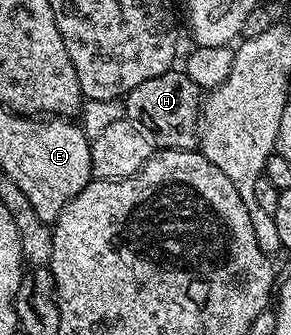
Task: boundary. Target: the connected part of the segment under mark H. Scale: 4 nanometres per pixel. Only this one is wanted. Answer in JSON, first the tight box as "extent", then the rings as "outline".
{"extent":[122,68,201,150],"outline":[[[172,68],[145,84],[137,84],[122,99],[126,121],[146,134],[152,147],[159,150],[189,150],[201,134],[201,91],[186,72]]]}

